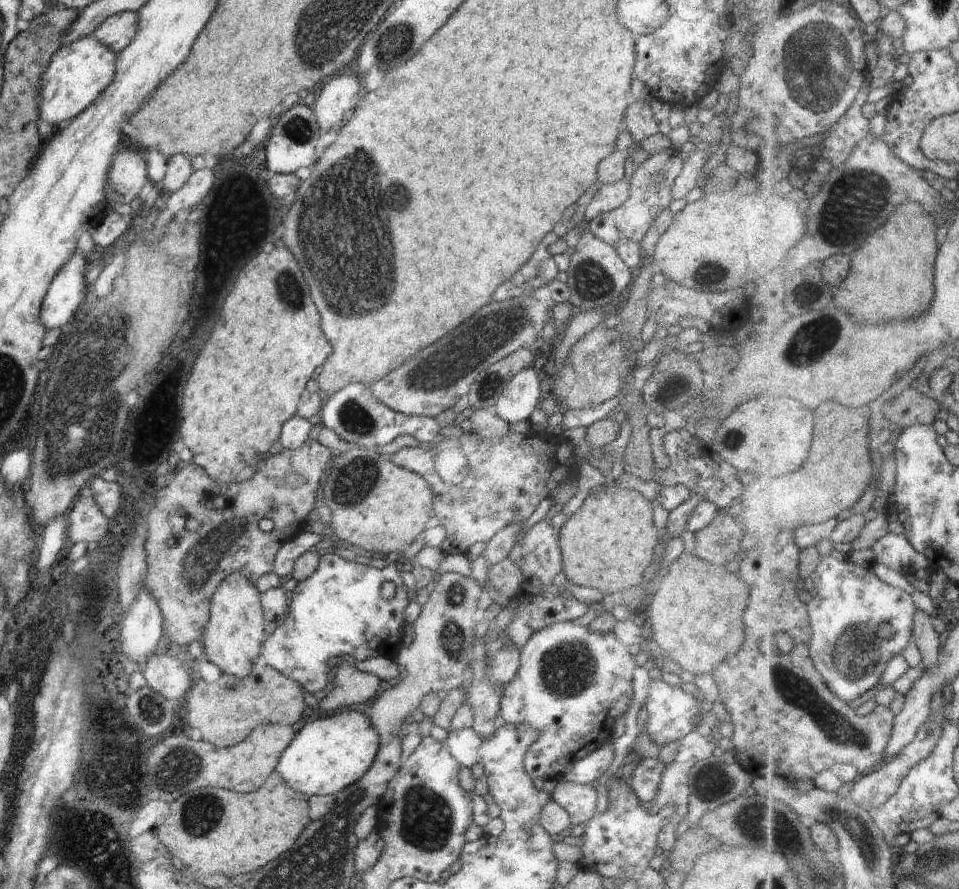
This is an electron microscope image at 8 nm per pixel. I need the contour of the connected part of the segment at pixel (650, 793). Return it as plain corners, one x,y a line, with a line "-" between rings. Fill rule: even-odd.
644,758
636,764
628,784
640,802
646,804
656,798
664,766
665,764
656,758

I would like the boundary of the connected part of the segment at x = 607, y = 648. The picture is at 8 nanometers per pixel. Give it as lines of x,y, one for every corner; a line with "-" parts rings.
575,621
554,623
534,632
520,652
519,669
500,695
499,716
505,723
528,724
540,732
540,738
528,745
523,757
526,774
534,782
560,781
564,775
570,774
570,768
579,759
611,742
612,726
629,710
632,676
637,662
613,630
598,632

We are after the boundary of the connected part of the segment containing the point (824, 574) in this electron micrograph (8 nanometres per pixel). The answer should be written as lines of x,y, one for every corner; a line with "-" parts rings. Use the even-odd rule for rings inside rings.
829,555
822,556
812,581
818,590
815,598
807,599
814,630
814,662
818,670
822,670
822,678
830,690
850,703
879,686
890,660
914,642
914,620
919,609
906,590
894,588
878,578
874,570
849,558
837,560
-
890,620
900,628
894,638
886,640
878,634
878,628

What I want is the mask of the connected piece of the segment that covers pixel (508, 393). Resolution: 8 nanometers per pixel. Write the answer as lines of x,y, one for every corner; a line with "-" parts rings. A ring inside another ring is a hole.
530,366
510,379
493,411
507,423
526,421
539,406
539,402
546,395
545,392
544,374

